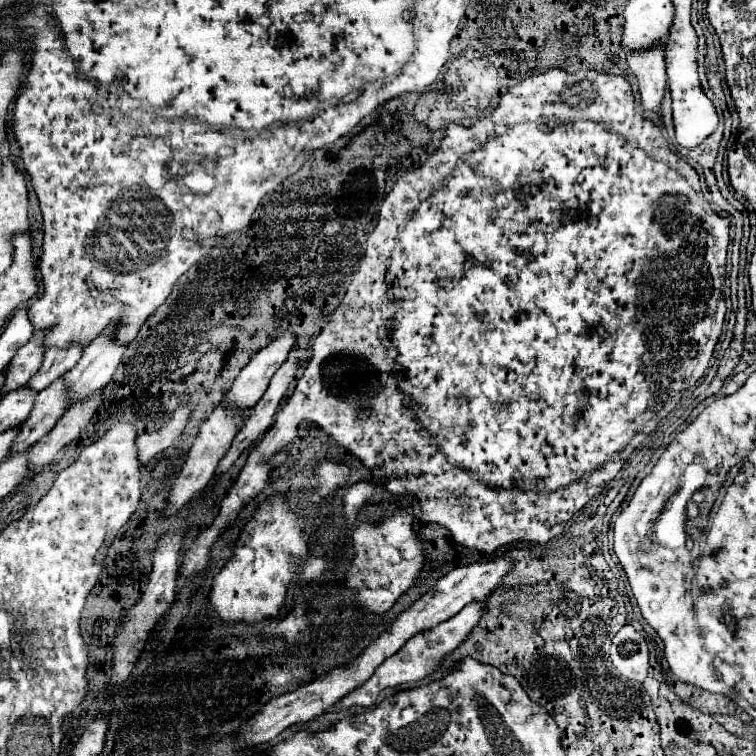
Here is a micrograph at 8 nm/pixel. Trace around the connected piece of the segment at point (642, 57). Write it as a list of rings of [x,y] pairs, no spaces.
[[[653,46],[653,50],[637,50],[637,54],[627,54],[627,64],[639,80],[643,108],[649,114],[657,114],[667,84],[663,46]]]

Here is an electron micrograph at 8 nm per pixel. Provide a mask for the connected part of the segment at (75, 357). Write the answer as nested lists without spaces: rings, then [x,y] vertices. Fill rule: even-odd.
[[[67,346],[65,350],[57,350],[57,348],[49,348],[45,350],[45,360],[43,366],[39,368],[39,372],[29,380],[29,388],[33,390],[43,390],[47,388],[55,378],[63,376],[65,372],[69,372],[81,358],[83,354],[83,346]]]

